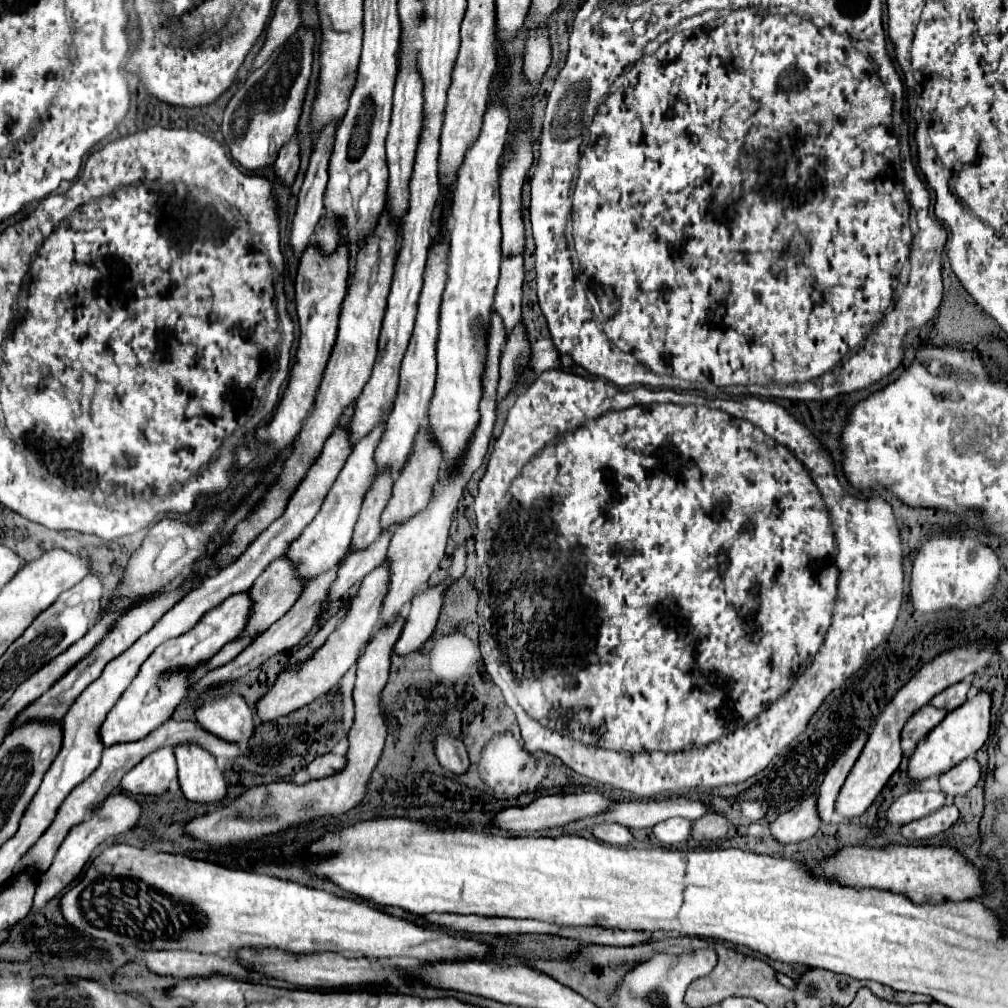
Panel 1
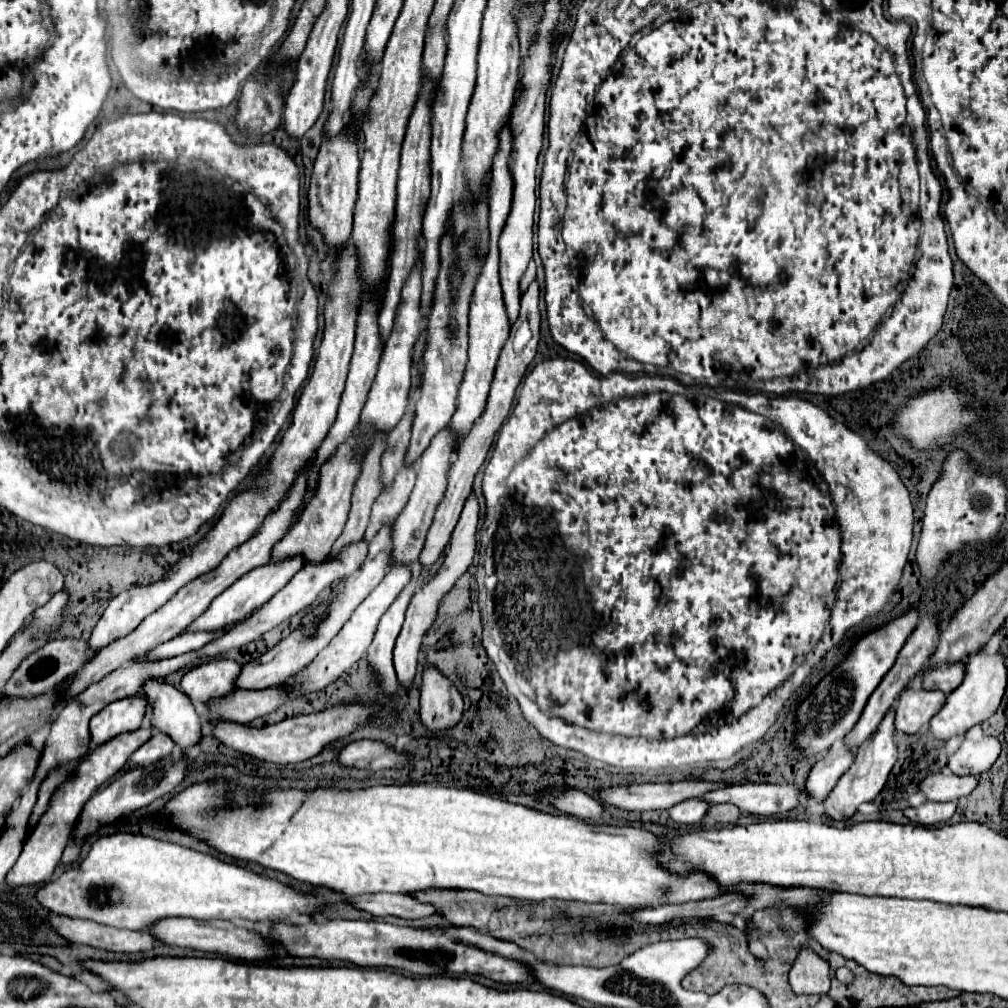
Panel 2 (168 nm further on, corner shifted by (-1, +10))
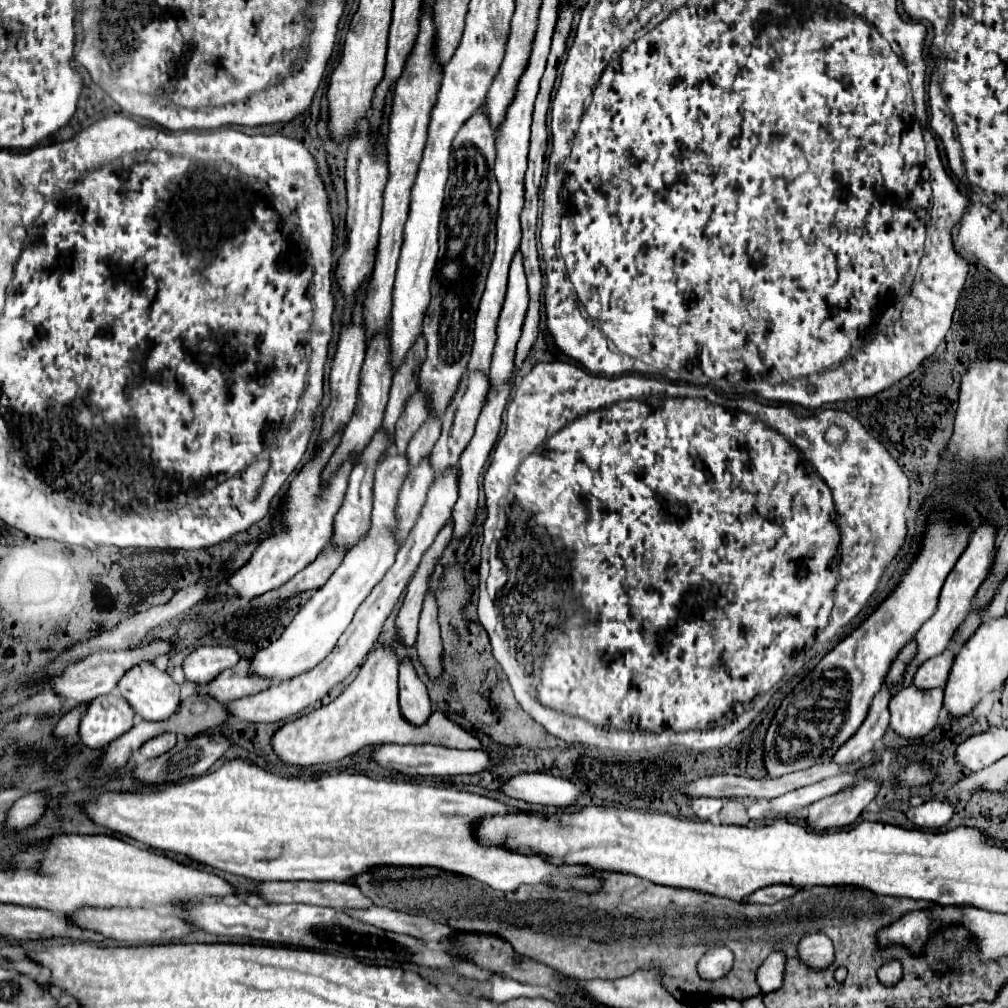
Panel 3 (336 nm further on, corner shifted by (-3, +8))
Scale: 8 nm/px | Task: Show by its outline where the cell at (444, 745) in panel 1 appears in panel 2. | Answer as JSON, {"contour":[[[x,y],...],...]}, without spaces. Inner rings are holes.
{"contour":[[[426,666],[422,674],[422,696],[420,696],[420,720],[428,730],[444,730],[452,728],[462,718],[462,696],[456,686],[442,676],[442,672],[434,666]]]}

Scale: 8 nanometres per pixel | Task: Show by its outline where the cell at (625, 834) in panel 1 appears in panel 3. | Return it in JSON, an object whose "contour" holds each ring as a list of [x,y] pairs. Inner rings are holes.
{"contour":[[[518,774],[504,782],[502,792],[512,798],[540,804],[540,806],[554,806],[554,808],[568,808],[578,802],[580,790],[576,784],[564,778],[556,778],[552,774]]]}

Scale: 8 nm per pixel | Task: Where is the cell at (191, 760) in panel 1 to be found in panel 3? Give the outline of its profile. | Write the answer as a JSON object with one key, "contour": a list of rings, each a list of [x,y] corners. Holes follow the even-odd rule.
{"contour":[[[138,664],[128,670],[118,690],[144,720],[168,720],[180,708],[180,686],[154,664]]]}

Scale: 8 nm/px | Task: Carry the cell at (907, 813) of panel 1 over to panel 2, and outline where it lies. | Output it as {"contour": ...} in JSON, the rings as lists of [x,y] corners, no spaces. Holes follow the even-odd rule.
{"contour":[[[938,772],[928,776],[920,790],[928,796],[928,800],[934,802],[946,802],[946,800],[958,800],[962,796],[968,796],[980,782],[980,776],[956,776],[952,772]]]}

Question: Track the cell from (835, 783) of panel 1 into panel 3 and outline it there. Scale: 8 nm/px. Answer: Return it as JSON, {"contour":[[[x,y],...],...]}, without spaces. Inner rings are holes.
{"contour":[[[988,524],[980,526],[980,528],[972,534],[966,550],[962,552],[962,556],[958,558],[956,566],[952,568],[952,572],[948,574],[948,578],[946,578],[946,582],[944,582],[944,588],[942,588],[942,592],[940,592],[940,600],[938,600],[936,612],[926,620],[926,624],[924,624],[924,626],[918,630],[918,634],[914,636],[914,640],[916,640],[916,654],[914,654],[914,658],[906,664],[906,670],[904,670],[904,674],[902,674],[902,680],[900,680],[898,684],[892,684],[892,688],[890,688],[890,694],[892,694],[892,696],[896,696],[896,694],[902,692],[904,688],[912,686],[912,680],[914,680],[914,674],[918,672],[918,668],[920,668],[928,658],[942,654],[942,652],[948,648],[948,644],[952,642],[952,638],[954,638],[954,634],[956,634],[956,628],[962,626],[962,622],[966,620],[966,616],[968,616],[968,612],[970,612],[970,604],[972,604],[972,598],[974,598],[978,586],[980,586],[982,580],[988,576],[988,570],[990,570],[990,564],[992,564],[992,554],[994,554],[994,540],[996,540],[996,532],[994,532],[994,528],[988,526]]]}

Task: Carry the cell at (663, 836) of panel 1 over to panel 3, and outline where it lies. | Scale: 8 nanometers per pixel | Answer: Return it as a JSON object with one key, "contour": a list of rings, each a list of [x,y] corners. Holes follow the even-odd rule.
{"contour":[[[696,798],[690,802],[690,808],[698,820],[712,820],[722,808],[722,800],[718,798]]]}

